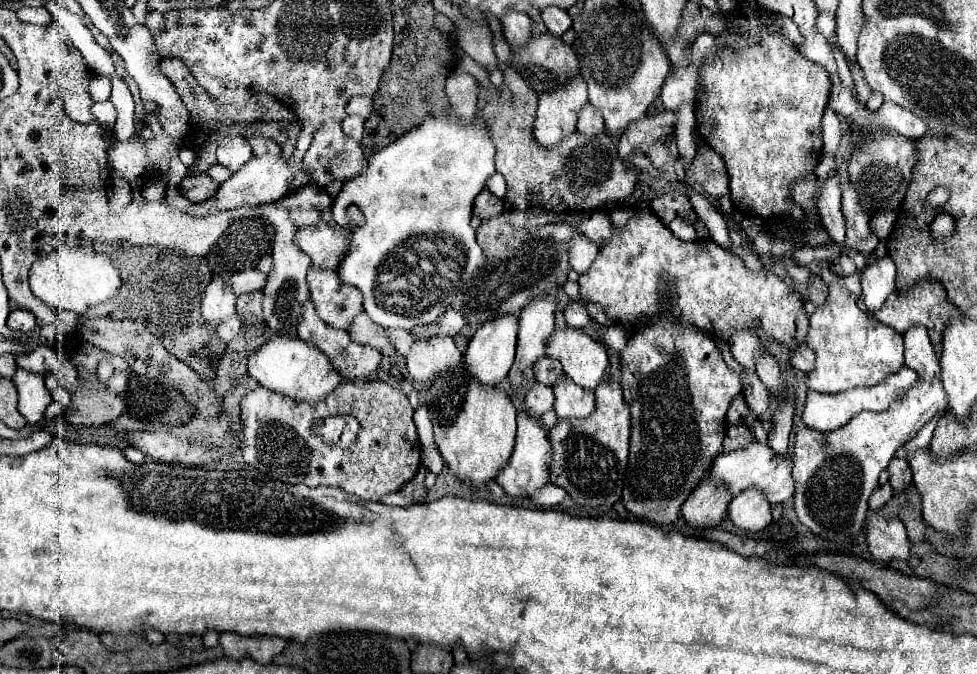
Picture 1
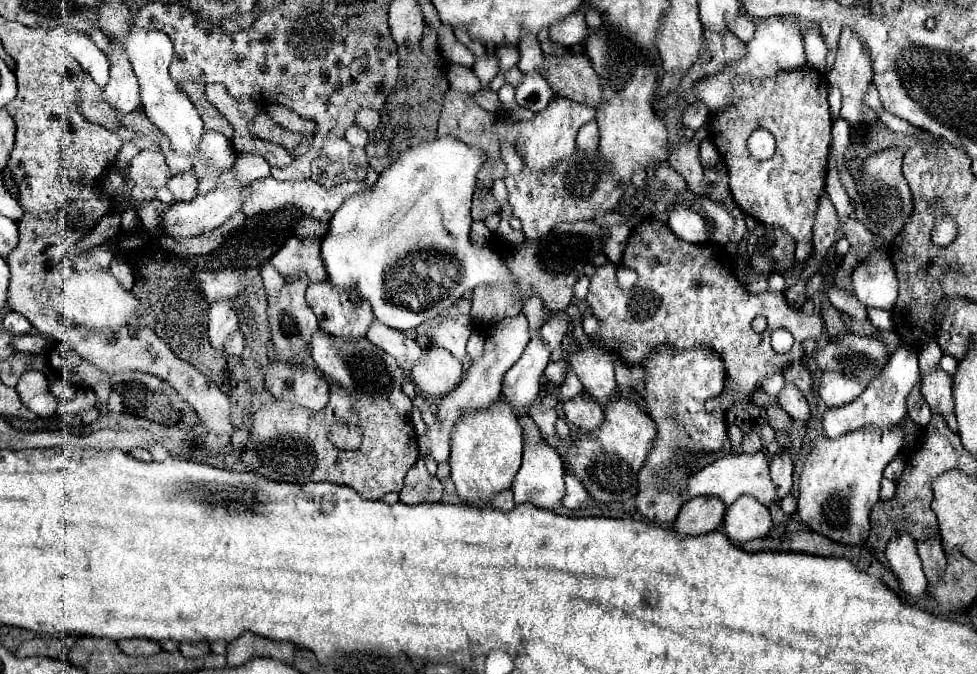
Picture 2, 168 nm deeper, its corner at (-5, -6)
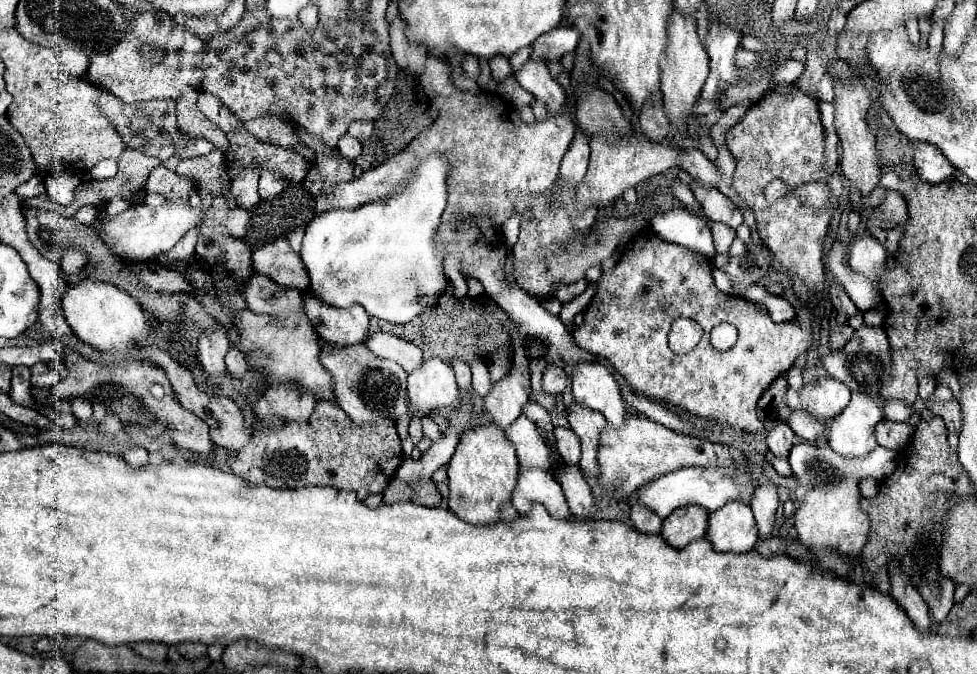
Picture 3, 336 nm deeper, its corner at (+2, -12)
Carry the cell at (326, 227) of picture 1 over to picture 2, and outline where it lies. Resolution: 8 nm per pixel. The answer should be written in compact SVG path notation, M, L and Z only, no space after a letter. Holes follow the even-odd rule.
M290 237L284 247L270 259L270 263L284 275L290 277L304 269L308 281L324 281L328 273L324 271L320 255L320 237Z

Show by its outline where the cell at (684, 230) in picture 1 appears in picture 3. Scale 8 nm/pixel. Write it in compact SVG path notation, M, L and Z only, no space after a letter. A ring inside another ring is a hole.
M671 209L655 215L651 219L651 227L661 239L669 243L683 245L709 259L715 257L711 229L705 217L693 215L687 209Z

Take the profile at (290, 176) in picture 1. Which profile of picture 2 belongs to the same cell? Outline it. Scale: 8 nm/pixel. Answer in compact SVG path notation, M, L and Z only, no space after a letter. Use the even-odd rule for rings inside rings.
M242 185L240 189L234 189L234 187L232 189L216 189L216 191L210 191L206 195L198 195L194 201L188 201L188 203L174 203L168 211L162 213L162 223L172 237L202 235L206 231L216 229L218 225L222 225L224 219L238 213L246 195L248 195L248 185Z

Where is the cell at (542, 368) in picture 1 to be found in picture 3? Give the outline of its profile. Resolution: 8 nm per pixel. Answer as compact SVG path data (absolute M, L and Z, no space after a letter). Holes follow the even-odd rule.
M547 365L545 373L543 373L543 391L547 393L561 393L567 387L569 379L563 367L557 365Z

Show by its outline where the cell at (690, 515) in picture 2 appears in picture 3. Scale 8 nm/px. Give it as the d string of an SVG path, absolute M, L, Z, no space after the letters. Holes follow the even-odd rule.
M689 505L689 507L675 509L663 521L661 537L671 547L681 549L687 543L691 543L693 539L705 537L705 531L707 531L707 511L697 505Z

